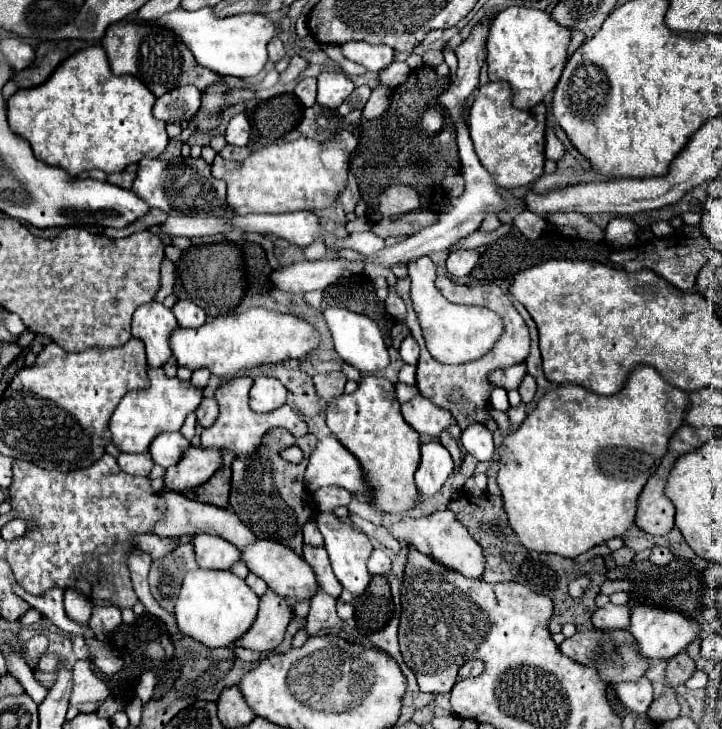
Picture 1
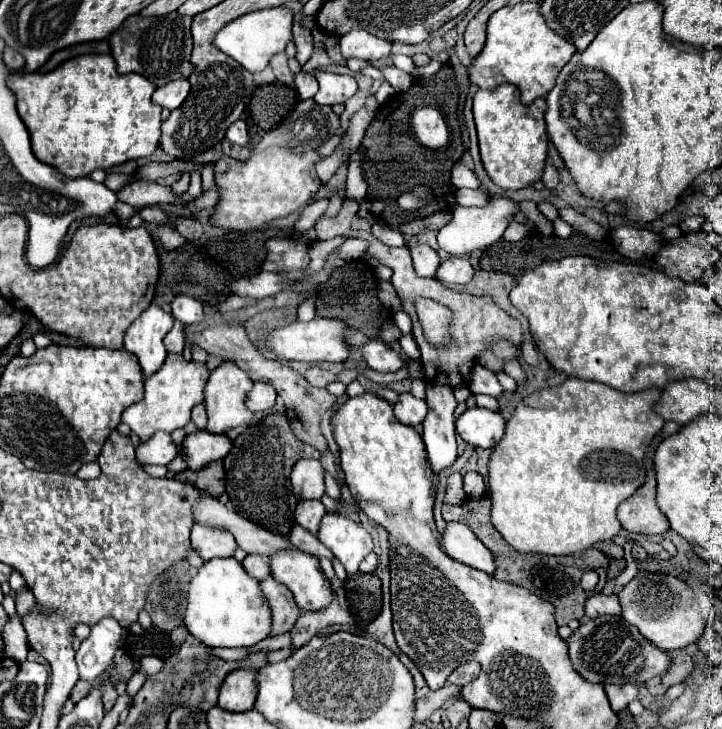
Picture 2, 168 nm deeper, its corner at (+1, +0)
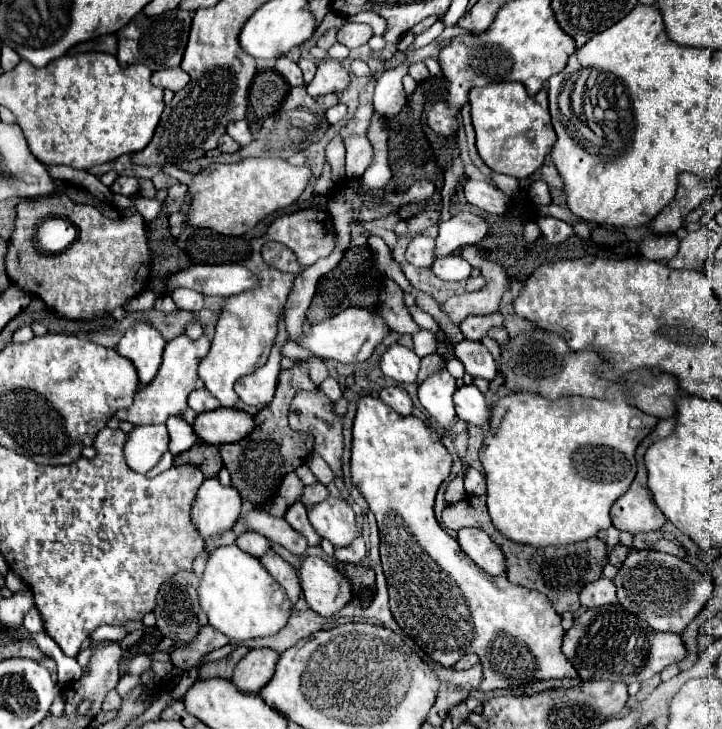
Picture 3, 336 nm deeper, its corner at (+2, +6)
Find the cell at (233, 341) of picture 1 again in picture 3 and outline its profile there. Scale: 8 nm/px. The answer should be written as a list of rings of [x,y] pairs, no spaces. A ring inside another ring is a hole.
[[[346,308],[340,314],[322,320],[320,324],[314,324],[310,334],[304,334],[298,344],[308,348],[310,352],[314,352],[318,358],[322,360],[338,360],[344,364],[352,364],[352,362],[364,362],[368,360],[376,346],[390,334],[388,324],[384,322],[384,318],[378,312],[372,312],[368,308]]]

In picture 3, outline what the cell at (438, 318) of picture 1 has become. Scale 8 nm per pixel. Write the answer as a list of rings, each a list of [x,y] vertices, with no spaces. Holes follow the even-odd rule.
[[[416,236],[406,248],[406,260],[414,266],[430,268],[434,262],[434,238],[430,236]]]

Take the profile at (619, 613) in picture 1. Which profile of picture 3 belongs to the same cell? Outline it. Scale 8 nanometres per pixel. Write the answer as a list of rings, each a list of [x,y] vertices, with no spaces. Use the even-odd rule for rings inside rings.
[[[598,578],[580,590],[580,604],[584,608],[596,608],[616,602],[616,586],[608,578]]]

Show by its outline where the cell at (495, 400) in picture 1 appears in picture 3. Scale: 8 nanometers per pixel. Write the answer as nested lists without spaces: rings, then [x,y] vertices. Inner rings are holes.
[[[464,338],[454,346],[454,354],[472,376],[480,376],[486,380],[492,380],[496,376],[496,362],[482,342]]]

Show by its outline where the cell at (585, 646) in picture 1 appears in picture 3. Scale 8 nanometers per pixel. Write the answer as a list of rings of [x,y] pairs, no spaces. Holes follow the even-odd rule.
[[[620,604],[584,610],[564,634],[562,652],[582,680],[612,680],[624,684],[644,682],[666,666],[686,658],[686,646],[680,634],[656,632]]]

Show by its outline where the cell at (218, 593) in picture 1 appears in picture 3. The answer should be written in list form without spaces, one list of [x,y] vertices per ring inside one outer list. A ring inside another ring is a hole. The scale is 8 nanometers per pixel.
[[[234,544],[216,548],[210,554],[198,596],[202,610],[208,614],[208,624],[230,636],[230,640],[272,636],[292,614],[292,604],[282,592],[282,586],[266,572],[260,558],[242,552]]]

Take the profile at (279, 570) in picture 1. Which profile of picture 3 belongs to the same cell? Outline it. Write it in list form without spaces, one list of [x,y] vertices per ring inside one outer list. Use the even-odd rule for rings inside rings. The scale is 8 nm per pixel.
[[[306,556],[298,570],[308,606],[324,618],[340,612],[352,598],[352,584],[318,556]]]

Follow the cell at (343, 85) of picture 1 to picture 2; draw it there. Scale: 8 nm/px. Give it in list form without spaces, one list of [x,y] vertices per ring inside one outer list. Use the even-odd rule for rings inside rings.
[[[315,72],[315,78],[319,82],[319,92],[315,94],[317,104],[341,104],[349,100],[357,92],[357,82],[353,76],[343,74],[331,74],[331,72]]]

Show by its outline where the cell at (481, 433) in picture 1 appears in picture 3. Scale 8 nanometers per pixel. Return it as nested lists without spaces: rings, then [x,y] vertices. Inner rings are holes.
[[[464,384],[454,392],[454,406],[460,420],[484,426],[490,420],[490,410],[486,406],[484,394],[474,384]]]

